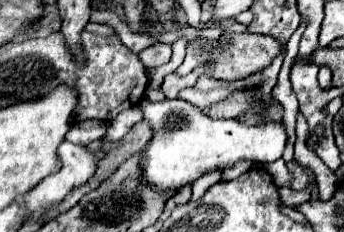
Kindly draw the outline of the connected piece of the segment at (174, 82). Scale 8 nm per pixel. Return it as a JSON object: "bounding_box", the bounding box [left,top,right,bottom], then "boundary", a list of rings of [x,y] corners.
{"bounding_box":[162,66,206,98],"boundary":[[[198,66],[196,70],[192,70],[192,72],[186,74],[186,76],[178,76],[178,74],[166,76],[166,78],[164,78],[164,84],[162,84],[164,96],[166,96],[166,98],[178,98],[178,92],[180,92],[182,88],[192,86],[192,84],[196,82],[196,78],[198,78],[200,74],[204,74],[204,72],[206,72],[206,68],[204,68],[204,66]]]}

